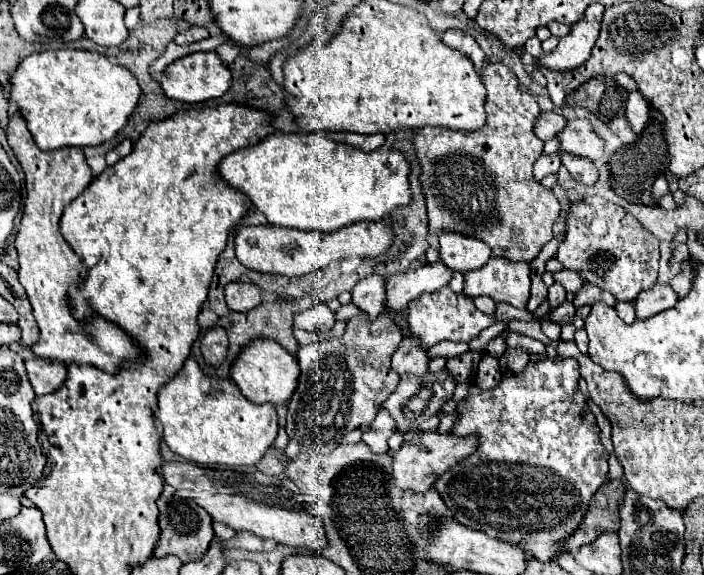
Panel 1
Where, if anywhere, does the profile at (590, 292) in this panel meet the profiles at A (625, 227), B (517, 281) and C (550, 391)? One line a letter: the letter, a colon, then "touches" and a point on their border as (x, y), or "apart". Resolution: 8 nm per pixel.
A: touches (601, 288)
B: apart
C: apart

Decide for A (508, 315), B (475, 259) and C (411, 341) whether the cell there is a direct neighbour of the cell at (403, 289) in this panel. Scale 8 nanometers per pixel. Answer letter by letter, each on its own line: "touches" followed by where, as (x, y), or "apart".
A: touches (423, 294)
B: touches (446, 266)
C: apart

